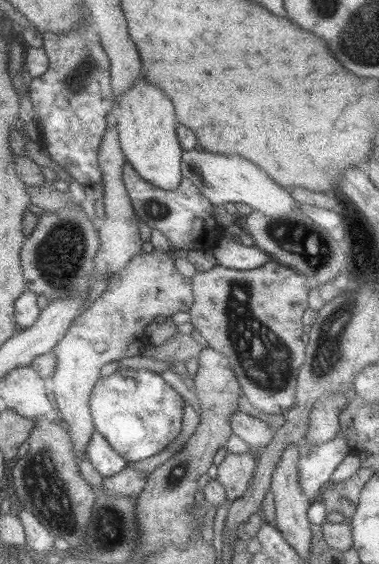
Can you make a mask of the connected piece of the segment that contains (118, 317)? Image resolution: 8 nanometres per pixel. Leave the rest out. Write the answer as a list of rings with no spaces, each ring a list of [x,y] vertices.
[[[159,250],[152,253],[142,251],[111,277],[106,290],[71,323],[65,336],[53,347],[57,362],[49,390],[58,414],[55,417],[63,418],[69,425],[76,460],[87,457],[87,444],[96,429],[90,396],[103,365],[139,355],[140,348],[150,344],[146,326],[178,312],[189,313],[194,304],[193,293],[192,278],[179,273],[169,254]]]

